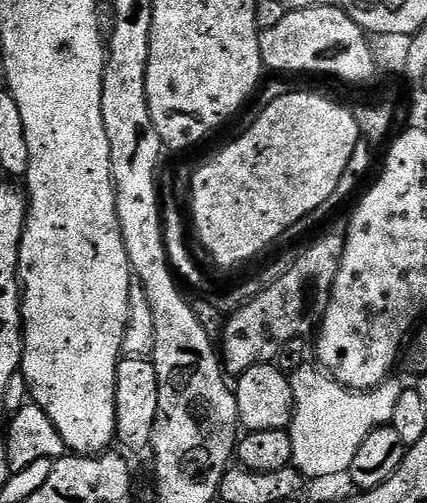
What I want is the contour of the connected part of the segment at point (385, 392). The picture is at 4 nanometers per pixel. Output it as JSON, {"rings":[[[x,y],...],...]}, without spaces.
{"rings":[[[309,362],[292,372],[291,379],[295,406],[293,422],[287,431],[293,451],[292,467],[302,477],[314,476],[317,480],[324,476],[337,476],[340,472],[341,475],[348,473],[351,462],[355,459],[355,450],[363,446],[363,438],[367,438],[371,430],[389,424],[403,387],[402,381],[390,378],[366,392],[354,392],[352,388],[343,387],[328,372]]]}

